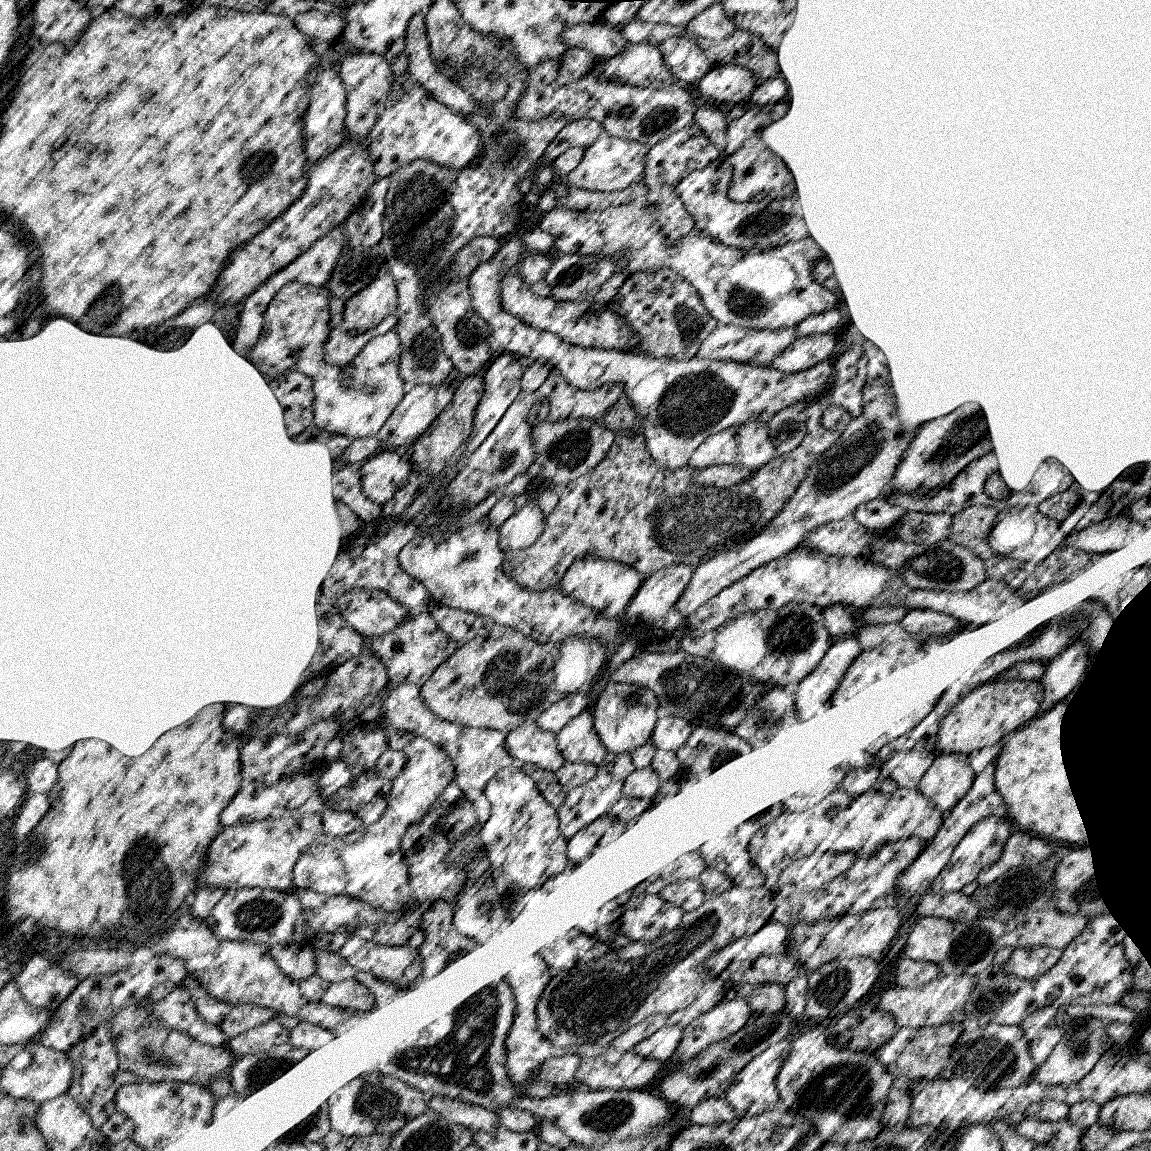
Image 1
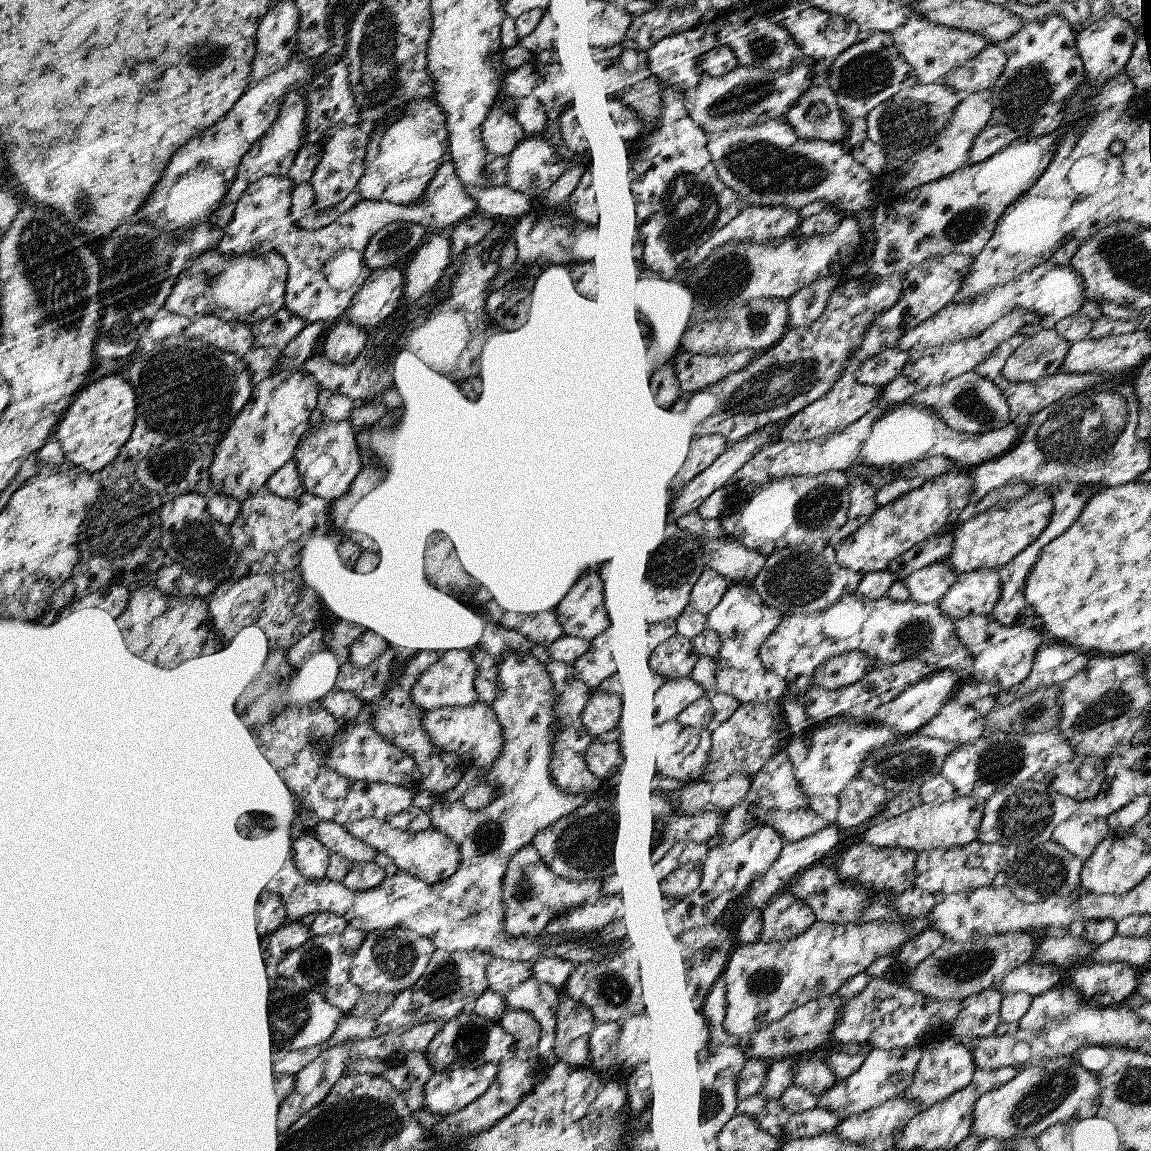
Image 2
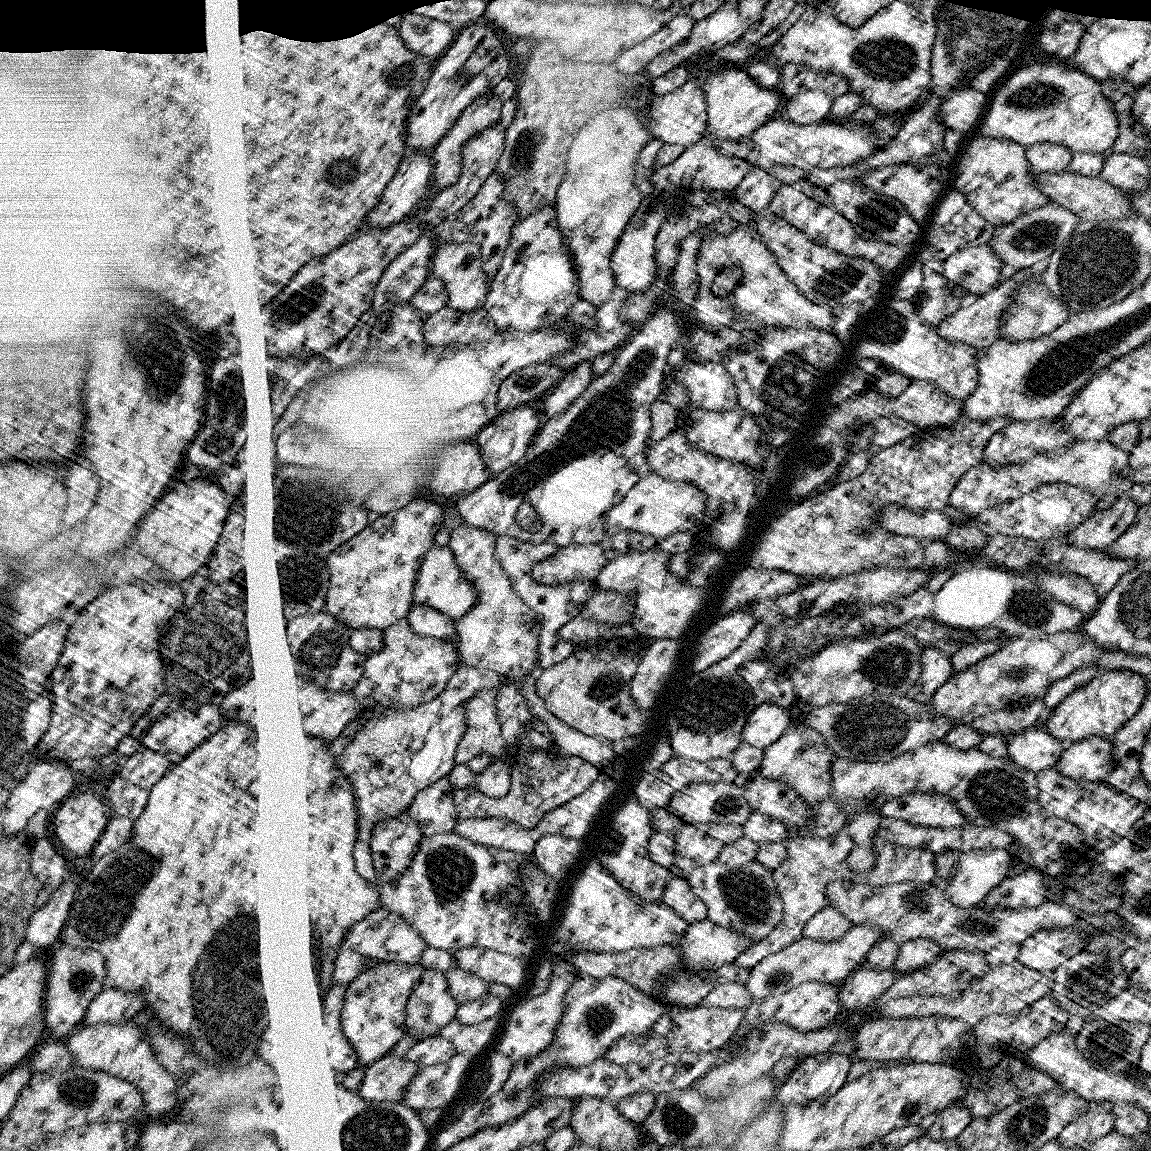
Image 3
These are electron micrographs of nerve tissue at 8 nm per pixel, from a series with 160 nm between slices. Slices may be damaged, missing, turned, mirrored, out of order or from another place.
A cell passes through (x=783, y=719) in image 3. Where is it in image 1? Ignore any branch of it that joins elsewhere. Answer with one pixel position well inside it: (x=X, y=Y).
(x=670, y=733)

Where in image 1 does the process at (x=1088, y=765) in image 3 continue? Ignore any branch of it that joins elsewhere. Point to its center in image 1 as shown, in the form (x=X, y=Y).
(x=949, y=780)

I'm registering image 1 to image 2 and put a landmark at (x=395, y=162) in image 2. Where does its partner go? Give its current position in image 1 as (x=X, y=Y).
(x=427, y=288)

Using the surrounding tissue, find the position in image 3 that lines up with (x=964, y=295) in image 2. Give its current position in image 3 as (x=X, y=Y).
(x=1035, y=460)

